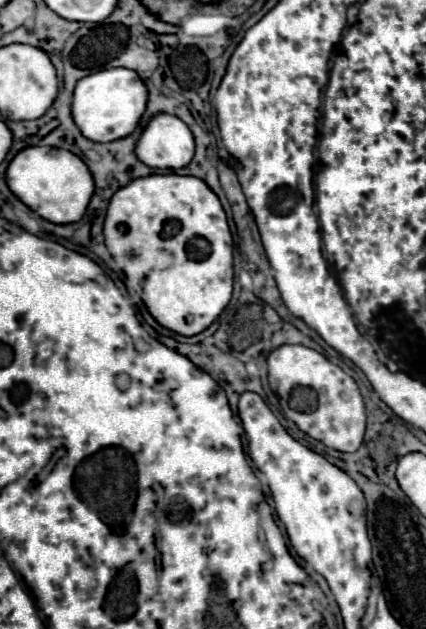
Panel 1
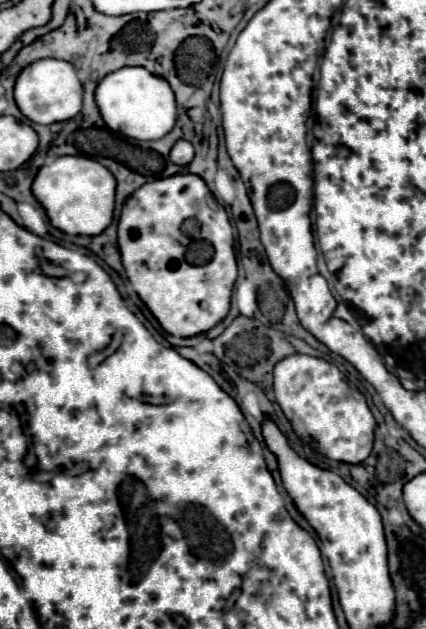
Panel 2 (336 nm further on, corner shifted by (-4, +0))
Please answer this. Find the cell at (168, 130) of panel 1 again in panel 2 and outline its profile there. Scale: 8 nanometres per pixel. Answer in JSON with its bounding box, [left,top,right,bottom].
[170,139,194,167]

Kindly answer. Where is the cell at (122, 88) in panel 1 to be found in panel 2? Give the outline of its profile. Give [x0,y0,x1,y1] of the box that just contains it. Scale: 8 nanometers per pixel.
[96,67,176,141]

